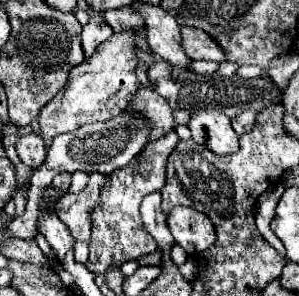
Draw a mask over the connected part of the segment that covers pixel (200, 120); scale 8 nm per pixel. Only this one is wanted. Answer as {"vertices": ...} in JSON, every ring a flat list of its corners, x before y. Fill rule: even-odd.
{"vertices":[[200,109,188,123,192,139,216,155,230,155,238,151,238,135,230,125,230,119,216,109]]}

